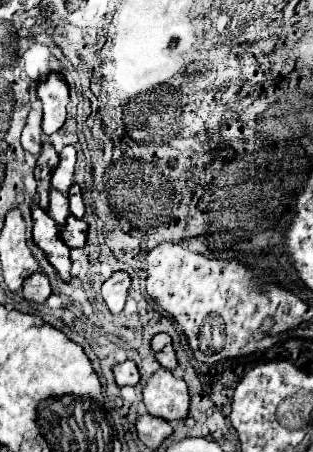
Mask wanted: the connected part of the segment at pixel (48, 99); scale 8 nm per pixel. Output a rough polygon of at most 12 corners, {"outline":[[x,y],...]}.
{"outline":[[61,72],[37,84],[43,132],[65,124],[69,86]]}

